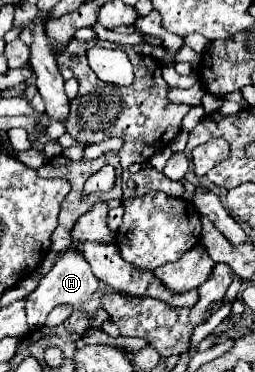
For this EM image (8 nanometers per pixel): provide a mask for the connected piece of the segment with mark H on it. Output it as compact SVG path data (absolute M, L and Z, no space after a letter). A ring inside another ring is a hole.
M67 253L67 257L61 257L55 263L55 267L41 279L39 287L27 295L27 299L25 299L25 313L27 313L29 327L31 329L41 327L45 323L49 311L59 307L59 305L69 305L69 307L85 305L93 297L97 287L99 287L99 281L91 273L91 267L87 265L87 261L83 261L83 257L79 257L77 253Z

